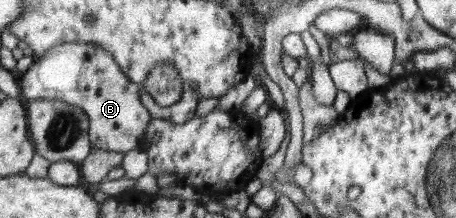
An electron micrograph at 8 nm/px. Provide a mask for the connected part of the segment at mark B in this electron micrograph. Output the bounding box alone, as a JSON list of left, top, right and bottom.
[20,40,151,155]

